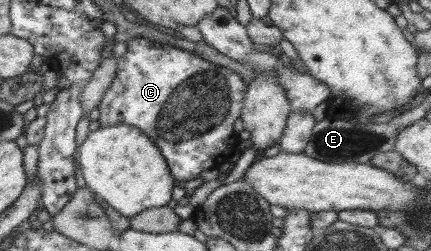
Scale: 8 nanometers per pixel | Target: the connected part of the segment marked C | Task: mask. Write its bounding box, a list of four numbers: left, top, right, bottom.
[98,37,248,180]

